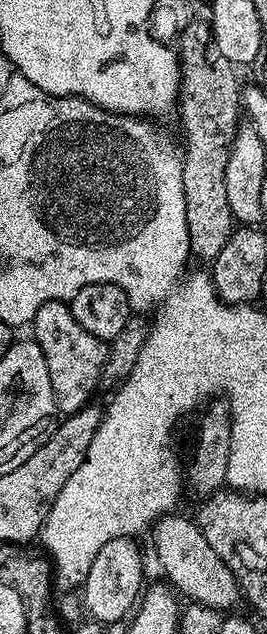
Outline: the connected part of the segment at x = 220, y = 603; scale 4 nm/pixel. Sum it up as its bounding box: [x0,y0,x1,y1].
[153,514,241,613]

